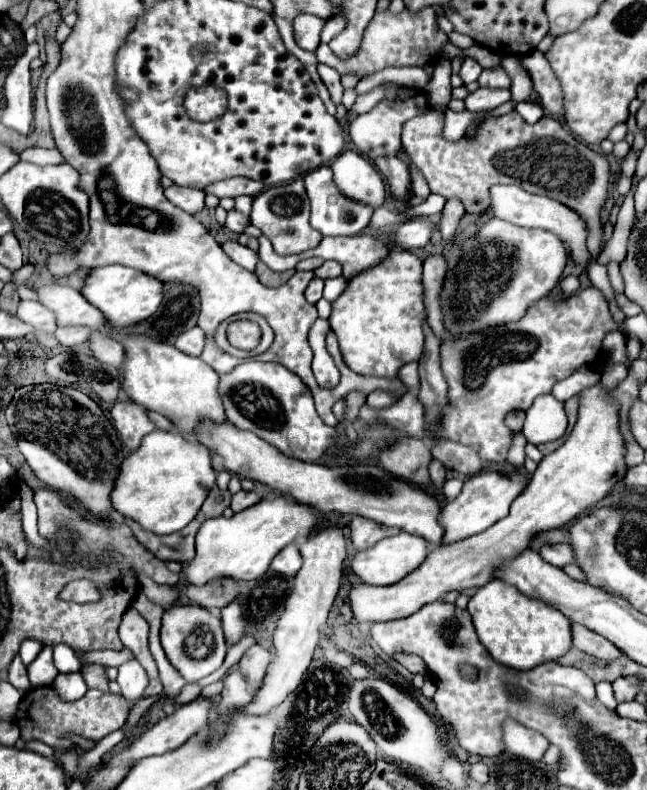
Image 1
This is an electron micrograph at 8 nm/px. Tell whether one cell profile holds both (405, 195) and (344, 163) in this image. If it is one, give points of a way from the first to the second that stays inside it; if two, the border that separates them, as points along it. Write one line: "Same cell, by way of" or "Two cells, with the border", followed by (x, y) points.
Two cells, with the border (373, 162), (374, 165), (376, 165), (376, 169), (378, 169), (378, 171), (382, 174), (382, 177), (384, 177), (385, 179), (388, 194)

